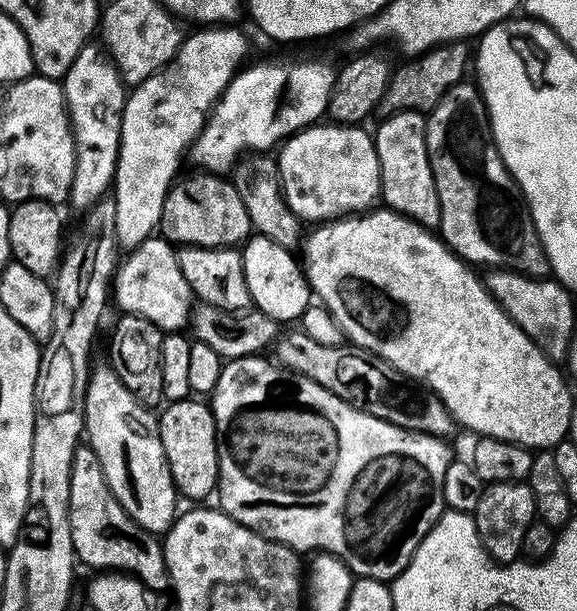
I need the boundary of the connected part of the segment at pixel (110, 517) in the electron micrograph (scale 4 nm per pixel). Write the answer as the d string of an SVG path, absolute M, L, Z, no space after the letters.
M89 446L74 449L70 479L70 529L75 557L94 570L134 576L146 588L162 594L170 588L168 566L164 562L161 539L141 528L112 494L104 470Z

